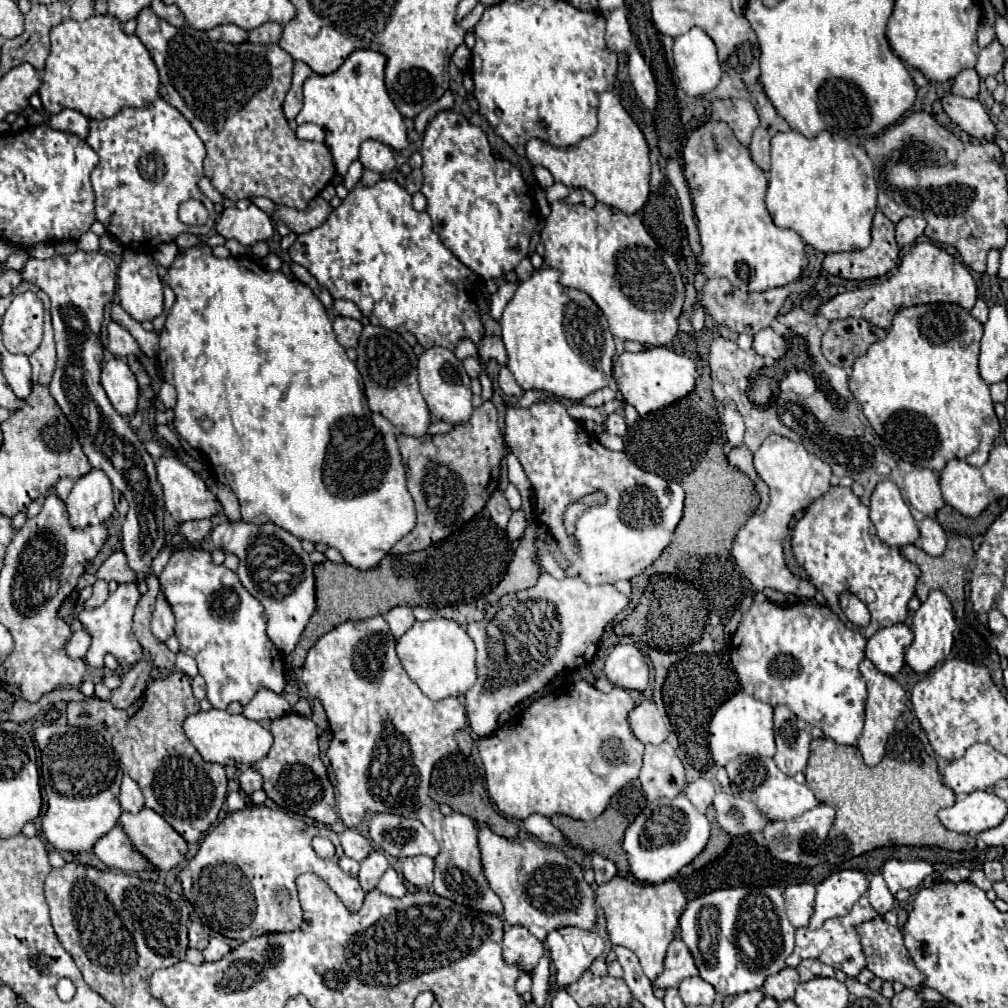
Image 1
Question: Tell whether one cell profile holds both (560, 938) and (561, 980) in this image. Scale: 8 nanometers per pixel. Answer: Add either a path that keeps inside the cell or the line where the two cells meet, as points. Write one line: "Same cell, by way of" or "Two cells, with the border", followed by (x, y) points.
Same cell, by way of (566, 958)

